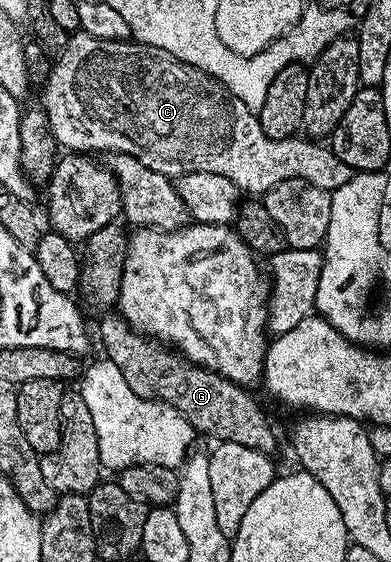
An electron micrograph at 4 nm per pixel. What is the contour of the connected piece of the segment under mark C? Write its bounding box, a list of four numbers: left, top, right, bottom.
[41,30,353,194]

